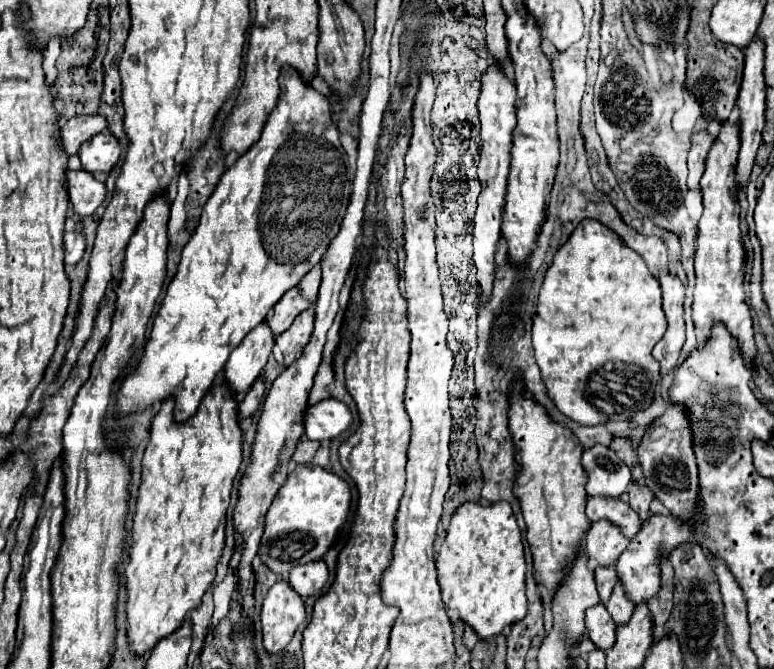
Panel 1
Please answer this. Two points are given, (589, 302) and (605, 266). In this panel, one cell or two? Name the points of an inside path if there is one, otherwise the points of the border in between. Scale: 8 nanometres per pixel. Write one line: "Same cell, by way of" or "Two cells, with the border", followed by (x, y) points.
Same cell, by way of (591, 294), (596, 275)

